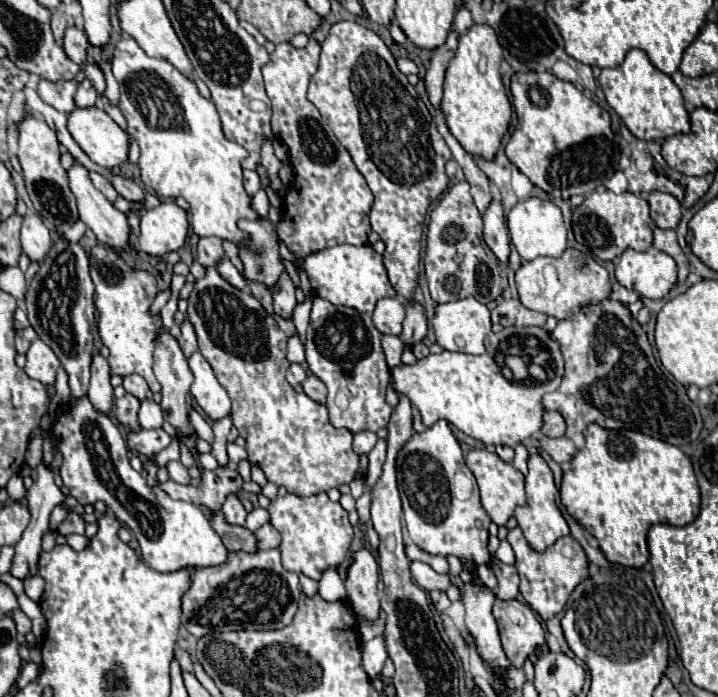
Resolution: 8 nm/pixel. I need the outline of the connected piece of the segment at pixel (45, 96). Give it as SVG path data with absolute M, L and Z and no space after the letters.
M42 79L38 83L38 95L42 97L44 103L52 105L54 109L62 111L62 113L70 113L76 109L74 105L74 93L76 93L78 83L76 81L62 81L62 83L50 83L46 79Z

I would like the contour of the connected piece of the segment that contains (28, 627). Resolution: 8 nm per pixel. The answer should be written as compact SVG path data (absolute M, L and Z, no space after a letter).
M16 609L12 615L14 615L16 629L18 629L18 633L20 633L20 635L26 635L26 633L30 633L30 631L32 631L32 623L30 623L30 619L28 619L20 609Z

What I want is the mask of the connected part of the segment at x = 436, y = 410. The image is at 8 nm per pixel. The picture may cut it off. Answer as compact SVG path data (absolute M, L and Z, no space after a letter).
M510 327L500 333L492 333L486 341L486 353L478 357L468 353L442 351L440 355L428 355L414 365L394 367L390 371L394 389L410 397L412 405L420 411L424 425L428 427L444 417L454 427L474 439L484 441L486 445L516 447L520 441L542 429L542 397L560 385L565 361L558 342L546 339L546 347L550 347L550 359L554 359L556 367L554 377L550 375L546 383L510 383L510 379L498 371L498 361L494 359L494 351L498 351L498 343L502 343L506 335L510 335Z

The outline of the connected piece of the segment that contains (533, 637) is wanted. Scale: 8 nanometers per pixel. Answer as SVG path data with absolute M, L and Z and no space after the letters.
M496 599L494 619L500 627L500 641L506 659L522 669L526 657L530 657L544 643L544 629L534 611L518 599Z

